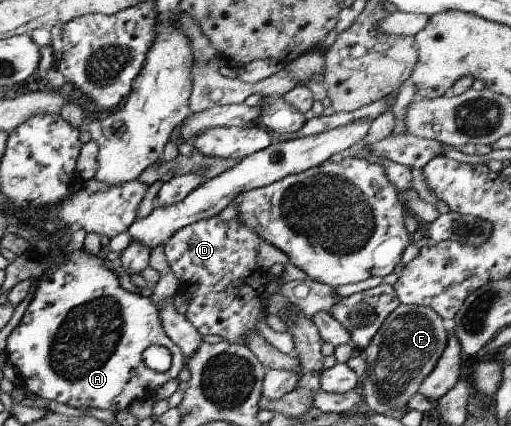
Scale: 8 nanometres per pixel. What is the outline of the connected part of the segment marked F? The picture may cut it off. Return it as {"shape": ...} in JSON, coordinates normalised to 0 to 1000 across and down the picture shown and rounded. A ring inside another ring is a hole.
{"shape":[[[781,711],[755,742],[716,819],[706,824],[716,854],[714,883],[724,887],[736,930],[775,962],[798,962],[798,939],[861,840],[877,798],[877,777],[877,761],[841,723]]]}

